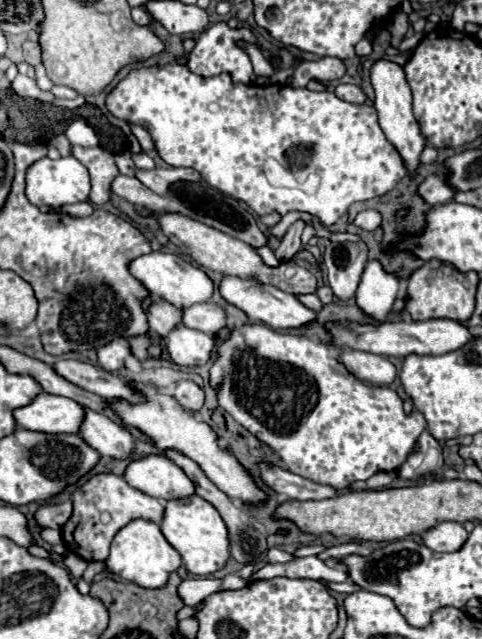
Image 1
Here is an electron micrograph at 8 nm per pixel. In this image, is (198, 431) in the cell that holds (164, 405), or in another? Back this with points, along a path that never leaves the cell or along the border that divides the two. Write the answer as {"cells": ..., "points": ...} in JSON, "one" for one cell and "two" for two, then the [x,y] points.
{"cells":"one","points":[[181,421]]}

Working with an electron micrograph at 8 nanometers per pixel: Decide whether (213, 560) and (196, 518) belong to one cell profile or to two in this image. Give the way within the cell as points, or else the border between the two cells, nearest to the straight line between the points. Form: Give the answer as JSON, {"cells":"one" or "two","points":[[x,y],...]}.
{"cells":"one","points":[[203,542]]}

